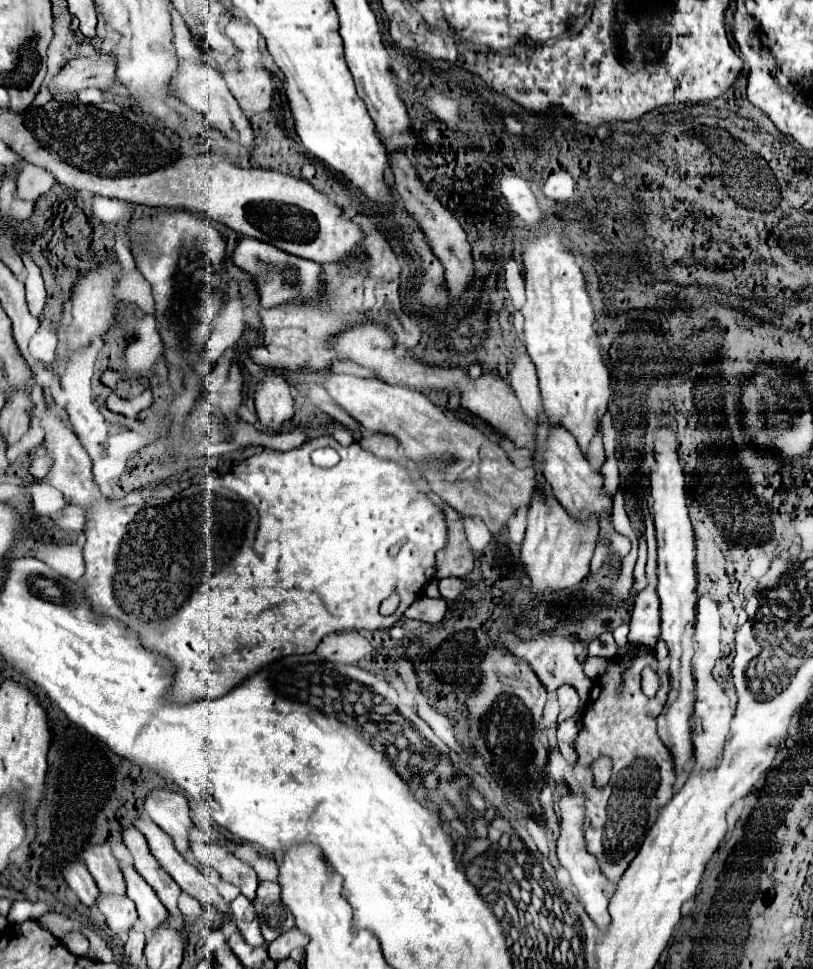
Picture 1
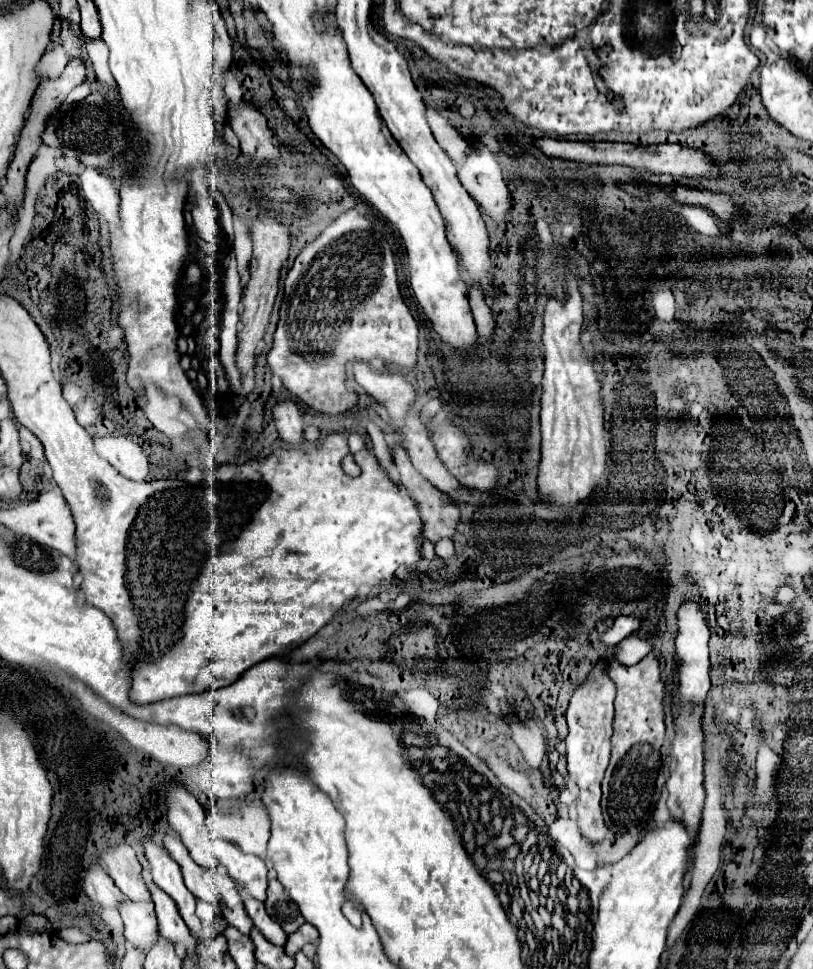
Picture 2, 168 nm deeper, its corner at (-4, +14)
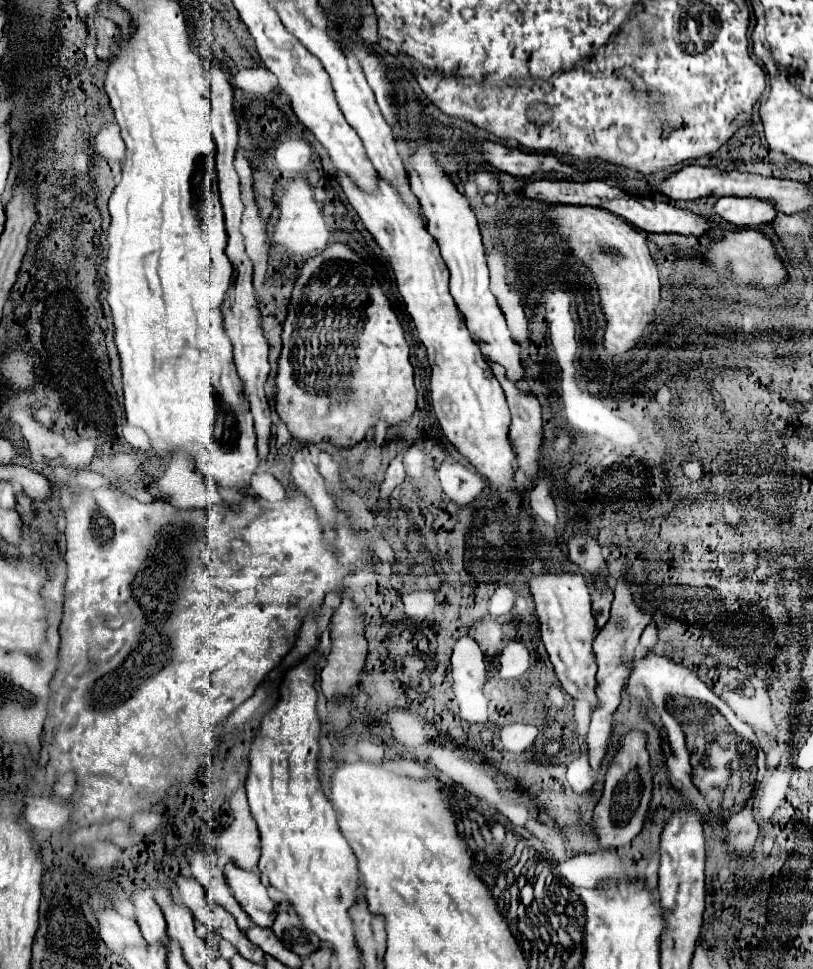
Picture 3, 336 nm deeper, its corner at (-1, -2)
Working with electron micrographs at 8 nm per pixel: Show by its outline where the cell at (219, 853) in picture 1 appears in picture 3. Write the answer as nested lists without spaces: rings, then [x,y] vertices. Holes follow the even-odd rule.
[[[230,862],[226,866],[226,880],[234,892],[234,898],[248,912],[252,922],[260,924],[260,928],[270,928],[276,920],[276,902],[270,900],[266,886],[260,882],[260,876],[246,872]]]

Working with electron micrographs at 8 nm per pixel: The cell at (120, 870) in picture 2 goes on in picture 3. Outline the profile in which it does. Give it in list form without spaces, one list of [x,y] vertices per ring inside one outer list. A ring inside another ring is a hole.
[[[144,888],[140,892],[134,890],[132,904],[136,908],[138,926],[148,944],[164,944],[166,942],[166,920],[158,904],[154,902],[152,890]]]

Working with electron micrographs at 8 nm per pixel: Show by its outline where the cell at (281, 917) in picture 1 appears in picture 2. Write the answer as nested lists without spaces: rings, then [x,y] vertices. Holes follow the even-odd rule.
[[[277,878],[269,880],[267,886],[267,900],[265,900],[265,908],[267,914],[287,932],[295,932],[305,920],[299,912],[299,908],[293,904],[293,900],[287,896],[283,884]]]

